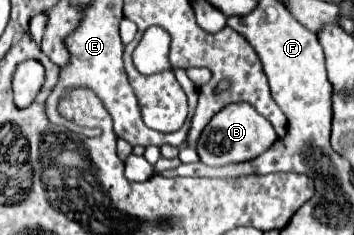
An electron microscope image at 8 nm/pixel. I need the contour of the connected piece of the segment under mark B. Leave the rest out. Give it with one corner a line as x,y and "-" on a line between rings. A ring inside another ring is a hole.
230,104
224,110
220,110
210,124
204,128
202,136
198,138
196,150
200,154
200,160
208,166
228,166
238,162
248,162
252,158
258,158
262,152
266,152
274,142
278,140
272,124
258,114
250,104

